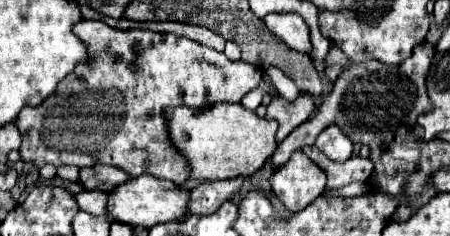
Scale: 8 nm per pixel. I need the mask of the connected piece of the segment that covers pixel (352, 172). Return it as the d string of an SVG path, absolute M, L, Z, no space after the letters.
M314 145L304 147L302 151L326 171L328 189L338 189L338 187L344 187L352 181L368 181L370 175L374 175L374 163L370 163L368 157L358 155L358 157L344 161L344 163L336 163L336 161L328 159L326 155L322 155L322 151L318 151Z

